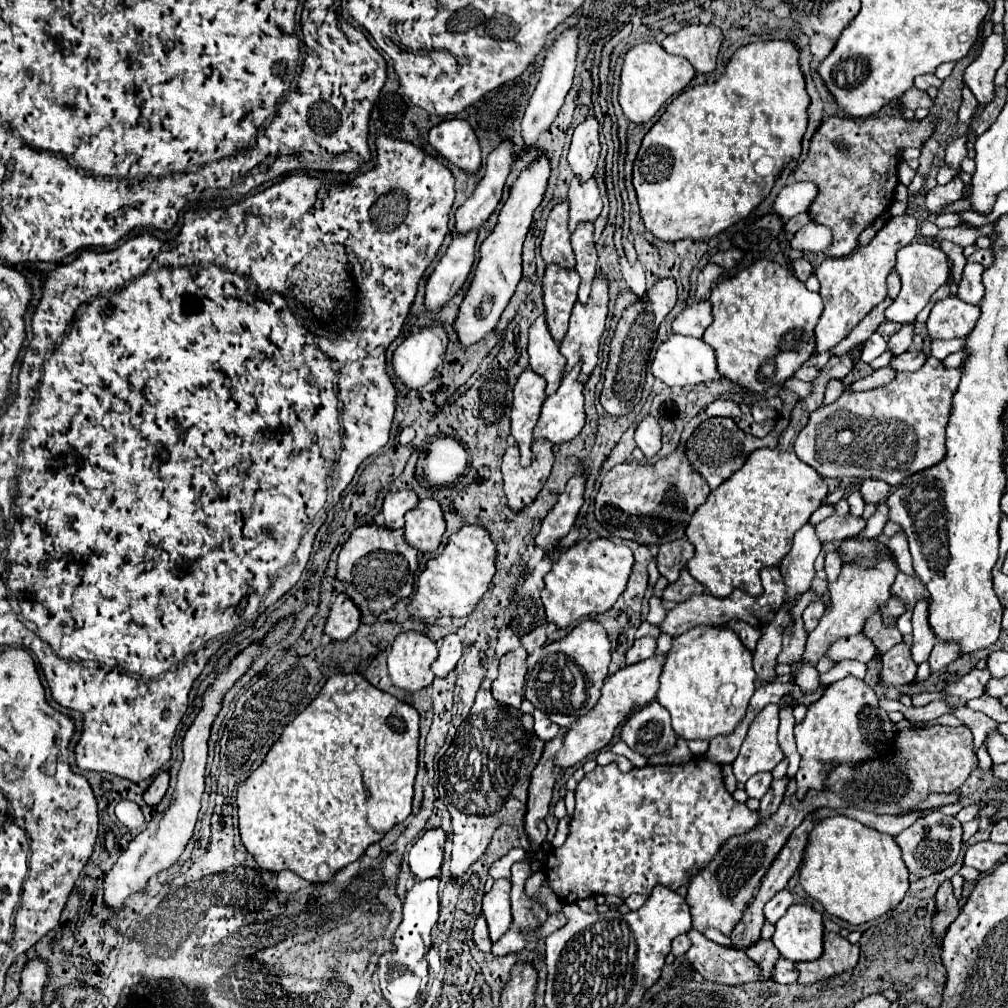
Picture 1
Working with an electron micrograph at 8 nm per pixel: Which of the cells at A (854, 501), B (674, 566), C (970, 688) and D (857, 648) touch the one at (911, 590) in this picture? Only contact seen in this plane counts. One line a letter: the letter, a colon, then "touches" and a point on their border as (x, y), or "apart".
A: apart
B: apart
C: apart
D: apart

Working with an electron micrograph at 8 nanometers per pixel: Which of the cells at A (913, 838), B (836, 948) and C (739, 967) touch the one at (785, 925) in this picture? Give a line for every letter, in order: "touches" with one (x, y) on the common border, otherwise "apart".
A: apart
B: touches (816, 957)
C: apart

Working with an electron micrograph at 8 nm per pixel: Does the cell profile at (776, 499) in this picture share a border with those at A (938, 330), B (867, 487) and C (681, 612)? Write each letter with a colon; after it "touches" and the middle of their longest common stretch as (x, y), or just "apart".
A: apart
B: apart
C: touches (742, 589)

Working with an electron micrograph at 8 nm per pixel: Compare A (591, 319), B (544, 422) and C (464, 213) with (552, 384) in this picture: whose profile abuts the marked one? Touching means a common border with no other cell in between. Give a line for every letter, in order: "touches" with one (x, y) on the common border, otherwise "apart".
A: touches (563, 357)
B: touches (558, 387)
C: apart

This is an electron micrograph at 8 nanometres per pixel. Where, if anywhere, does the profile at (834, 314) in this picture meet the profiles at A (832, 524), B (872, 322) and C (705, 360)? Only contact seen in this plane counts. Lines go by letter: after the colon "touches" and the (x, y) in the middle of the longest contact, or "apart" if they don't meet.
A: apart
B: touches (857, 324)
C: apart

